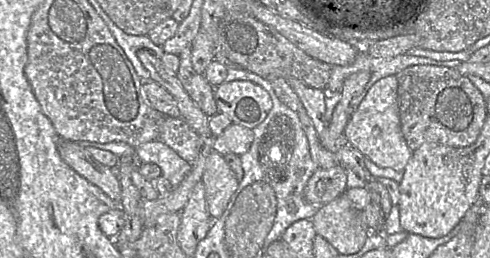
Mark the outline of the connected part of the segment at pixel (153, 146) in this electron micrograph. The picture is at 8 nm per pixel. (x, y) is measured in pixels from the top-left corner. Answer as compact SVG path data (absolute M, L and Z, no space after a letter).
M159 139L142 143L136 147L139 163L153 163L160 167L161 176L169 179L176 188L190 171L191 164L183 160L172 148Z

